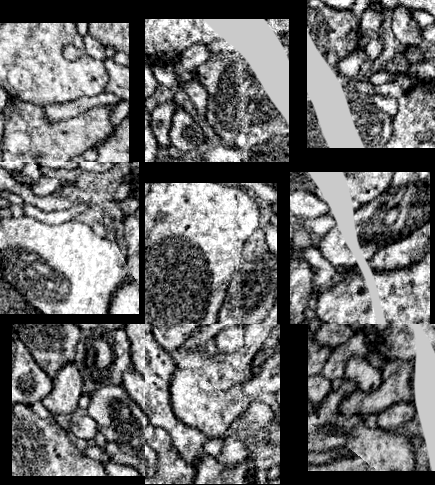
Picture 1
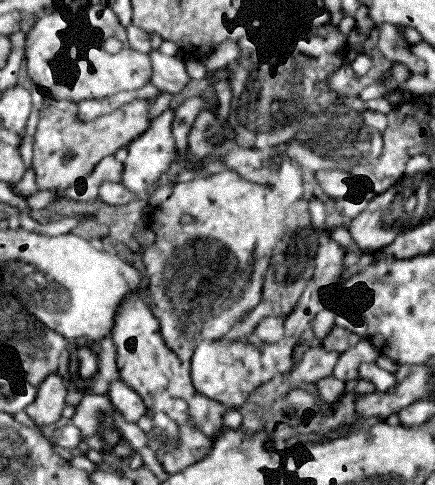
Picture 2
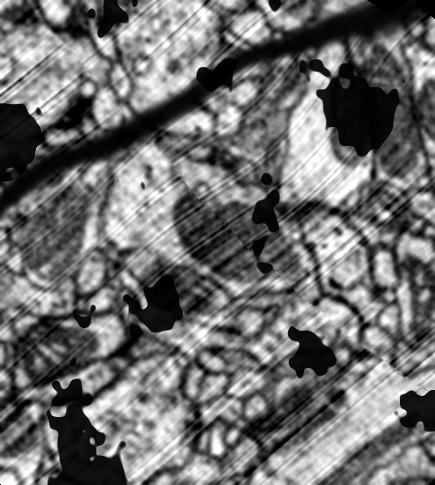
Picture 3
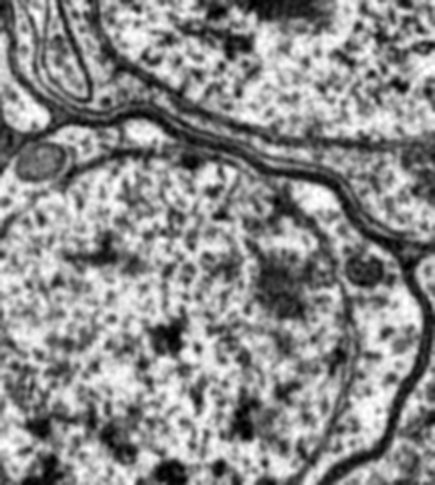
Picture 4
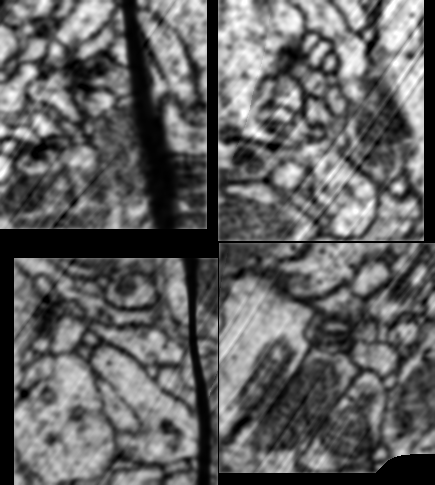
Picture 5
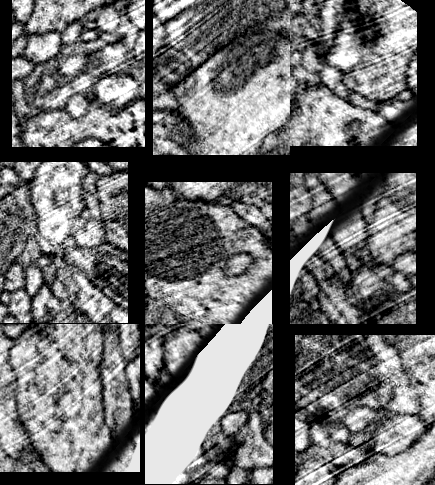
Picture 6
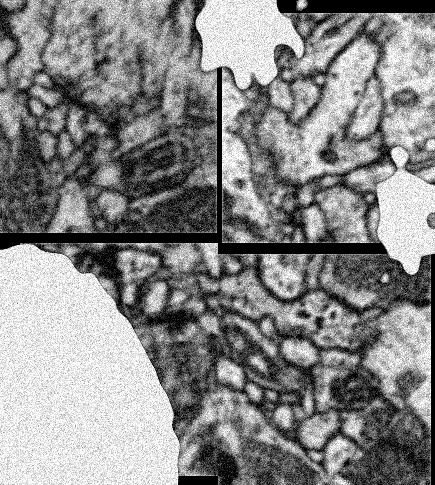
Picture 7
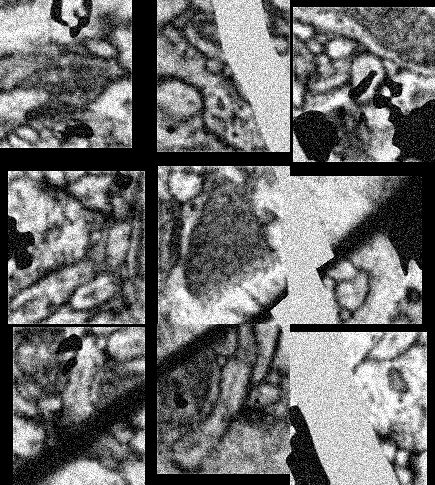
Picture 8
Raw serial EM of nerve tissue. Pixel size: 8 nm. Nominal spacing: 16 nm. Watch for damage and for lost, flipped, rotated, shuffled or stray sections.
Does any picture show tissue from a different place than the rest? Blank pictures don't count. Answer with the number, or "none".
4

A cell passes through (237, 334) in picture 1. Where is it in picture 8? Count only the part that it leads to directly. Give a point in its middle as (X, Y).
(182, 185)

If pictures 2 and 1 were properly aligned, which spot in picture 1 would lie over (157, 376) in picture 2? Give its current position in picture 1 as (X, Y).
(150, 376)

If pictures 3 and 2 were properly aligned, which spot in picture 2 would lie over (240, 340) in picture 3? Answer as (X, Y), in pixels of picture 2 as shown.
(289, 334)

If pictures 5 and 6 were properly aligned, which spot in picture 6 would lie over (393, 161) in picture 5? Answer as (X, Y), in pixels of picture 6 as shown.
(1, 200)

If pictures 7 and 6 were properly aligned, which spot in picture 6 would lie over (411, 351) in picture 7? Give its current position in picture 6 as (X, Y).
(220, 120)

